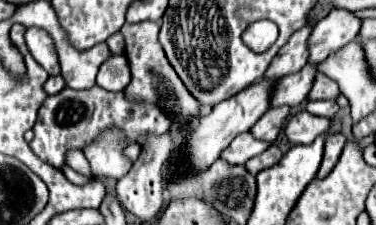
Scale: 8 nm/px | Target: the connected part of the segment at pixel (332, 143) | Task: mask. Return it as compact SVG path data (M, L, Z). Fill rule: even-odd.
M329 134L325 138L325 152L323 152L323 162L317 172L317 178L325 178L335 168L337 160L345 148L345 142L347 142L347 138L343 134Z

